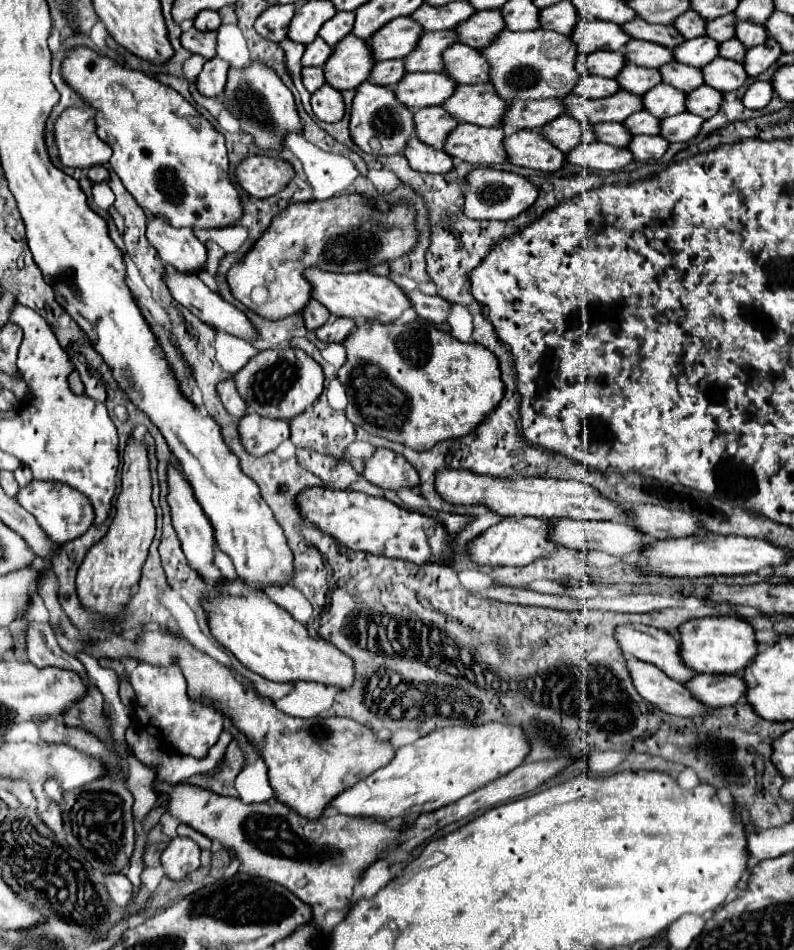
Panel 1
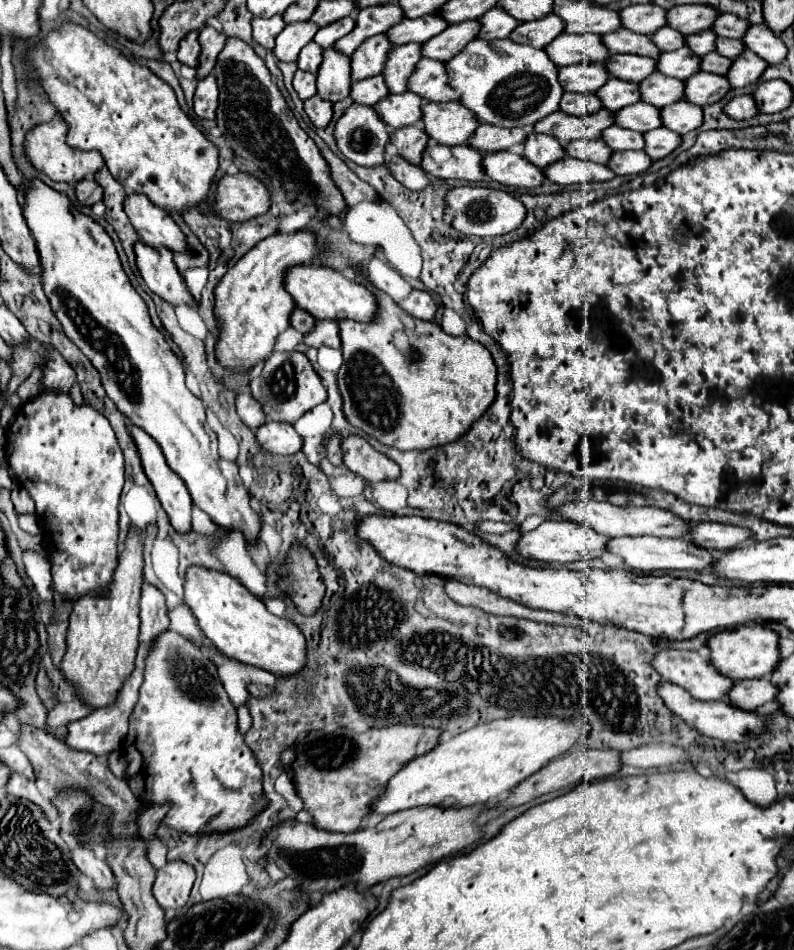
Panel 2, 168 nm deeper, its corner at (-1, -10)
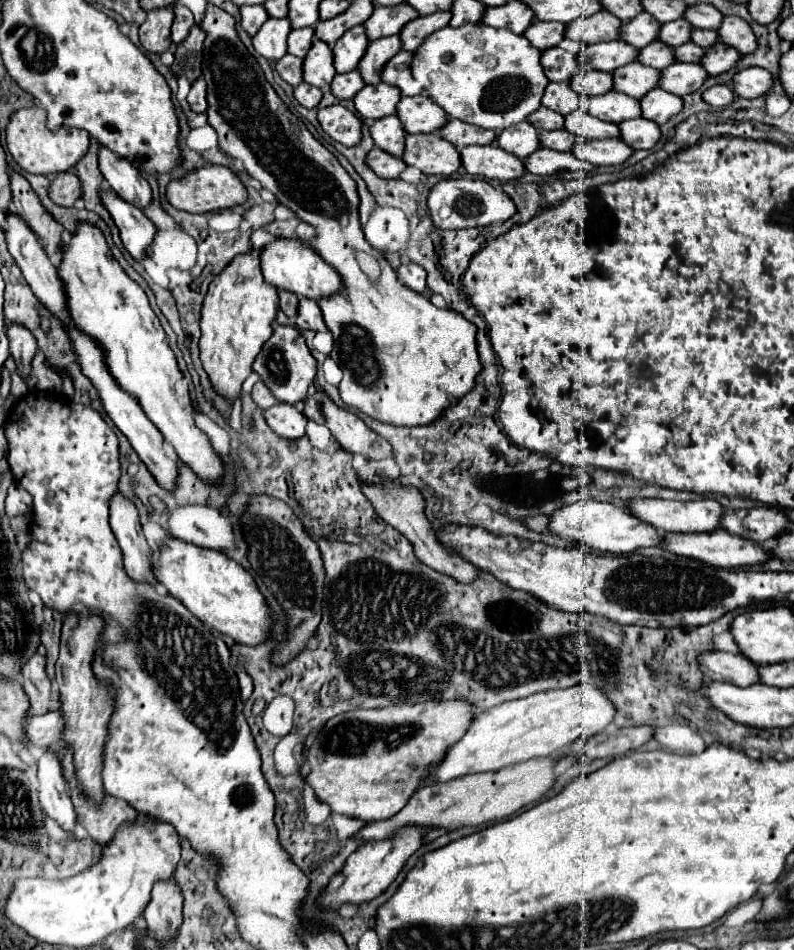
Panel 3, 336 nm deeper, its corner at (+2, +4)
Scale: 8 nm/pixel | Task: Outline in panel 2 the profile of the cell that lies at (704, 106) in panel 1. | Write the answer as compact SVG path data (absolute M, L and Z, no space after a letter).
M680 100L680 102L674 102L670 106L664 106L660 110L660 118L662 118L664 128L678 132L682 136L682 134L688 134L690 130L696 130L702 124L704 114L702 114L700 106L688 104L686 100Z

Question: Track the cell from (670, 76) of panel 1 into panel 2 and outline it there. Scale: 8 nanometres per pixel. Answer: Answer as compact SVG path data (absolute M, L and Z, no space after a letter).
M652 72L652 76L644 78L638 84L638 88L640 88L640 100L656 108L664 108L684 98L684 82L664 76L660 72Z

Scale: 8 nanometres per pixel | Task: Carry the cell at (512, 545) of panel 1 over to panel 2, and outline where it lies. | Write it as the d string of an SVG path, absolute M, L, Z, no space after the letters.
M546 520L542 522L536 530L522 534L518 542L518 552L526 558L534 558L540 562L576 562L576 560L592 560L592 558L602 558L608 554L606 544L610 536L600 536L594 532L594 528L588 528L588 524L572 524L570 520Z

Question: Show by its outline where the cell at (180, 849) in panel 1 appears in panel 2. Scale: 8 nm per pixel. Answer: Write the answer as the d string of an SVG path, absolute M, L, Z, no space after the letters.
M180 860L168 862L162 870L158 870L152 894L164 908L164 912L174 912L176 916L184 914L194 878L194 868Z

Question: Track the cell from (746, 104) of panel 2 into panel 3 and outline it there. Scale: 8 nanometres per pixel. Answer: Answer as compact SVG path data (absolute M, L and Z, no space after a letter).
M721 84L721 86L713 86L713 88L705 90L703 98L705 98L707 104L711 104L715 108L725 108L735 100L735 92L733 92L731 86L723 86Z

